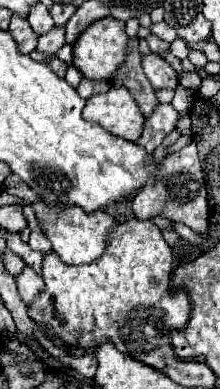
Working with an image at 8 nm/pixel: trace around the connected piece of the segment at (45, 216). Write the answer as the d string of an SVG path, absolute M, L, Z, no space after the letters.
M42 200L34 202L34 214L36 220L40 224L40 228L44 230L46 238L52 242L54 252L66 262L66 264L88 264L98 260L104 254L104 244L106 244L106 236L112 228L116 228L116 220L102 212L96 210L94 214L86 214L82 208L78 206L48 206Z

